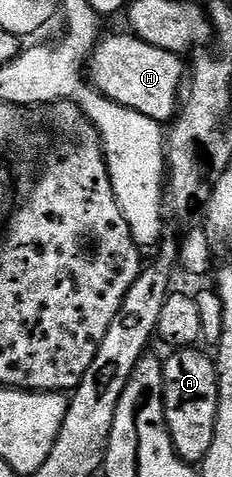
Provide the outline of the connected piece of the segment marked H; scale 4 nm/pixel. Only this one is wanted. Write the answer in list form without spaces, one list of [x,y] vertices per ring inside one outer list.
[[[127,31],[106,37],[94,46],[91,53],[91,84],[109,99],[113,99],[113,103],[121,103],[121,107],[141,111],[141,115],[149,115],[149,119],[160,123],[170,122],[176,116],[181,90],[185,85],[184,58],[178,53],[170,53],[168,49],[153,47]]]

